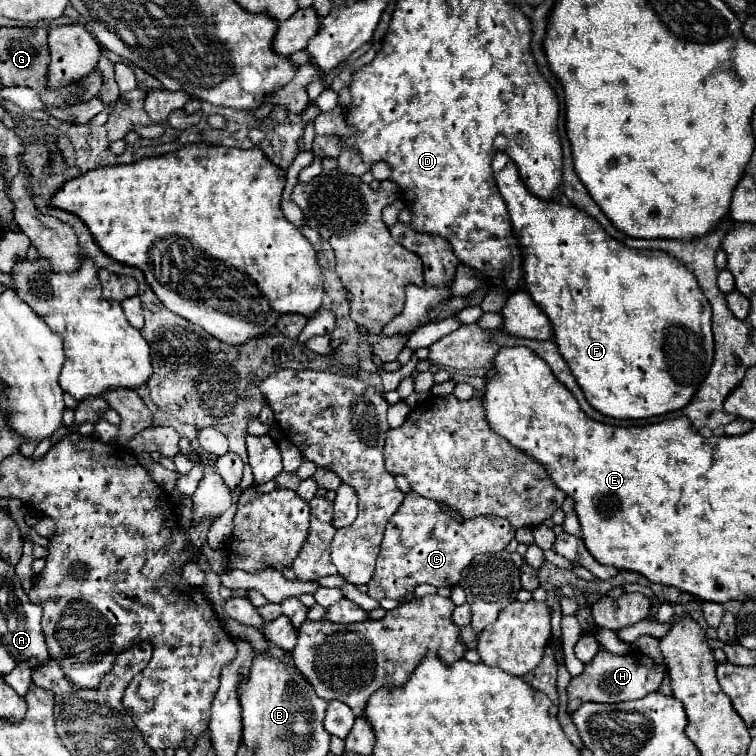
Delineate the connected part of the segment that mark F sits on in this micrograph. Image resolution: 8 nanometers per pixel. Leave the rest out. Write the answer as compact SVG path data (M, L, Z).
M498 153L492 161L492 169L494 169L494 177L496 177L496 185L508 205L508 213L512 217L514 223L514 235L520 243L522 249L522 261L524 261L524 289L530 293L530 297L542 307L542 311L548 315L552 327L554 327L554 339L560 347L560 353L564 355L566 363L572 367L572 375L578 379L584 397L588 399L588 403L614 419L646 419L646 417L654 417L654 415L664 415L676 409L684 409L692 395L698 391L698 387L702 385L712 359L714 359L714 339L712 339L712 309L704 307L704 293L700 291L696 279L692 279L692 273L682 265L676 263L674 259L668 259L662 251L634 251L628 249L624 243L614 241L590 215L584 215L584 211L578 211L572 205L564 205L564 203L544 203L542 199L534 199L534 195L524 189L520 175L516 171L516 165L512 163L512 159L506 153Z

